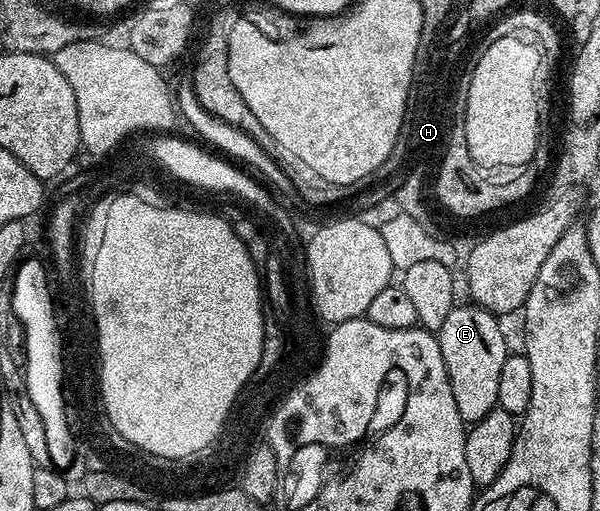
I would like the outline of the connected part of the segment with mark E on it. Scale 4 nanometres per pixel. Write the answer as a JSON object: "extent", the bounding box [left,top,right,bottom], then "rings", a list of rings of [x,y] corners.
{"extent":[435,304,507,423],"rings":[[[464,304],[453,308],[443,327],[436,330],[435,336],[447,367],[451,395],[455,395],[455,407],[459,407],[462,421],[472,423],[498,408],[499,375],[503,372],[507,350],[505,333],[497,322],[500,320],[480,305]]]}

